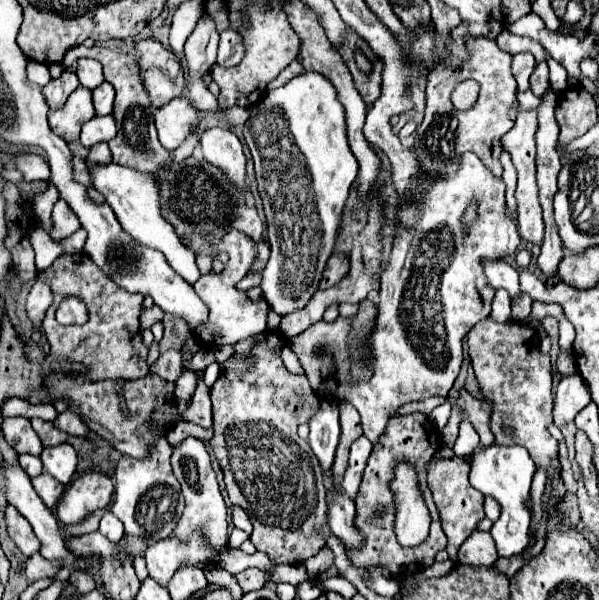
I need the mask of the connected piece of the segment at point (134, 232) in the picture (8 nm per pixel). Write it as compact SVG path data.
M109 163L109 165L91 165L89 167L89 175L91 175L91 183L93 187L107 199L107 203L111 205L111 209L115 211L121 227L141 245L159 249L171 267L175 267L175 271L185 277L188 283L195 283L199 279L199 269L195 265L195 253L189 251L177 237L175 229L171 227L171 223L167 223L161 217L161 209L159 209L159 185L157 179L153 175L147 173L139 173L135 169L117 165L117 163Z

